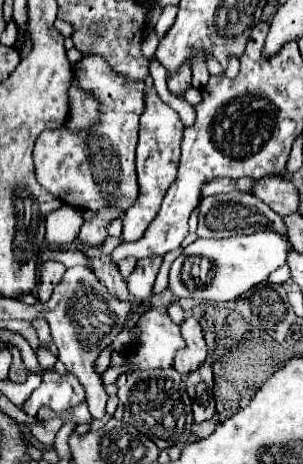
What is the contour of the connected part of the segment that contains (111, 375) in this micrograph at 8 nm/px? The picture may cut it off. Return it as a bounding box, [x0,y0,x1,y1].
[101,364,131,385]

